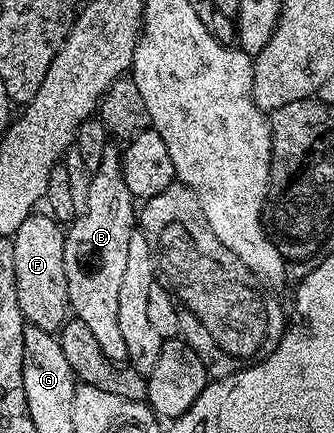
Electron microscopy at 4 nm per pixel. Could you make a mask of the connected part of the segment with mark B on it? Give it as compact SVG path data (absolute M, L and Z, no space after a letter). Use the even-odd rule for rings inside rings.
M113 145L106 146L102 150L96 167L90 174L87 201L65 231L63 273L67 279L67 293L72 314L91 329L92 336L98 341L99 348L106 358L121 365L127 360L127 347L123 342L123 332L119 329L119 284L123 281L123 272L127 266L127 241L131 241L131 233L135 229L135 207L133 211L135 198L129 192L127 181L124 179L122 156Z

